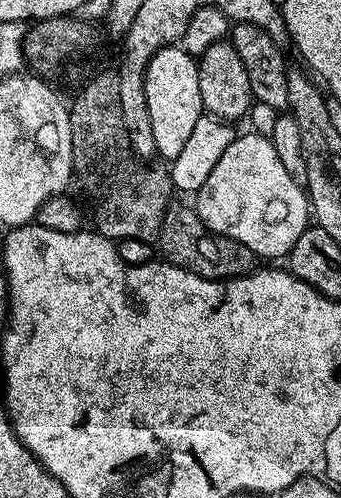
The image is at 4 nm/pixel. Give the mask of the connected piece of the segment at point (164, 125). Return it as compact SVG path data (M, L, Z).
M174 43L160 49L147 63L145 72L145 90L147 91L147 112L151 115L151 135L155 139L157 157L172 163L183 151L183 143L191 139L195 123L203 115L201 96L199 95L199 61L180 44Z

